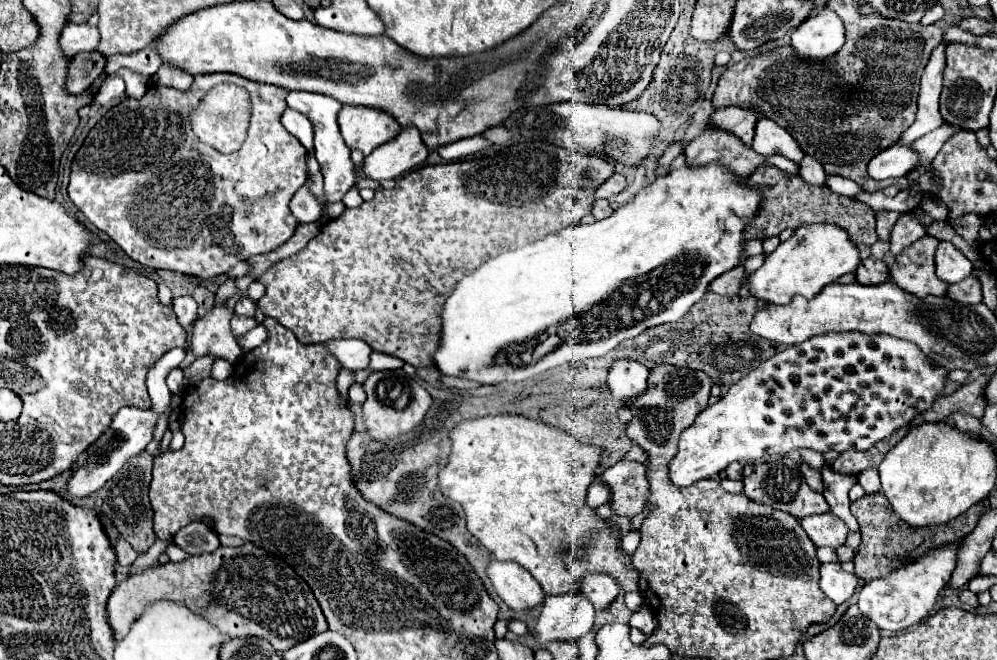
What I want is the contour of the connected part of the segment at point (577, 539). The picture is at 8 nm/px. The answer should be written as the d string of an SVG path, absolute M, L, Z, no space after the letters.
M497 414L459 422L451 434L451 454L439 470L439 490L443 496L459 502L467 516L467 530L497 558L523 566L541 584L545 594L579 592L583 572L607 572L623 590L637 590L637 570L631 568L623 554L617 530L595 516L585 504L585 494L599 466L601 450L583 446L567 432L543 422L517 416Z

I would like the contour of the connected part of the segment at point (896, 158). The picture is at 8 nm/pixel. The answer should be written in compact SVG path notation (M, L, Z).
M893 144L887 150L879 152L871 162L869 162L869 176L875 180L887 180L887 178L899 178L907 176L917 162L917 154L911 150L911 146L899 146Z

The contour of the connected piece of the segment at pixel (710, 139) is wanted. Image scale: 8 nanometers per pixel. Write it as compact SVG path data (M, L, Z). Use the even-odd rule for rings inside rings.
M703 130L703 134L685 148L685 158L691 168L717 164L739 178L747 178L753 168L765 162L761 154L721 130Z

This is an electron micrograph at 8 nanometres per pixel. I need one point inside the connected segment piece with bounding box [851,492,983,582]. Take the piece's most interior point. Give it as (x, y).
(886, 539)

